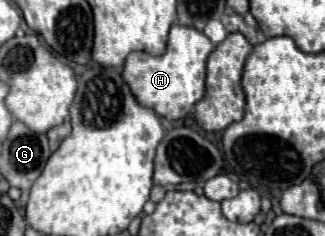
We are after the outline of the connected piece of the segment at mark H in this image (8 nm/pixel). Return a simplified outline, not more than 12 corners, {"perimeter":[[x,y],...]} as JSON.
{"perimeter":[[173,25],[163,55],[131,53],[123,79],[177,121],[205,97],[215,45]]}

